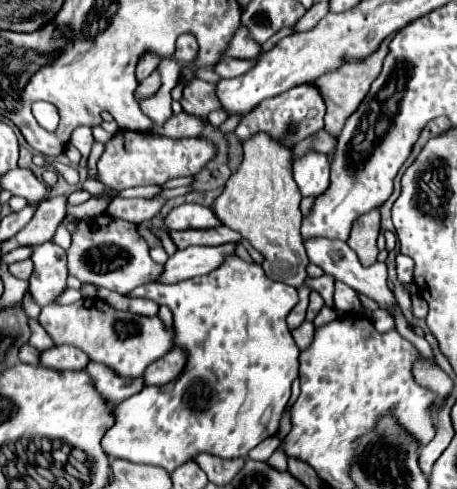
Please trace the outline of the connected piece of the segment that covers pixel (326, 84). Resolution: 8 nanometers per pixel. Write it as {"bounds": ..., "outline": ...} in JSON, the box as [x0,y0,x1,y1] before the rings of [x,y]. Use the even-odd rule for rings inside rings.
{"bounds":[309,31,399,138],"outline":[[[396,31],[387,37],[385,43],[381,43],[381,47],[379,47],[373,55],[369,55],[369,59],[365,59],[365,61],[361,61],[361,63],[345,63],[345,65],[337,67],[335,71],[329,71],[329,73],[317,77],[315,81],[309,81],[309,83],[313,83],[313,85],[321,91],[321,97],[323,97],[323,101],[325,101],[327,113],[325,113],[325,127],[323,127],[323,129],[325,129],[331,137],[338,138],[339,135],[341,135],[343,121],[359,107],[361,99],[367,95],[371,83],[373,83],[373,81],[377,79],[377,75],[381,73],[383,59],[385,59],[385,55],[389,53],[389,43],[391,43],[398,32],[399,31]]]}

